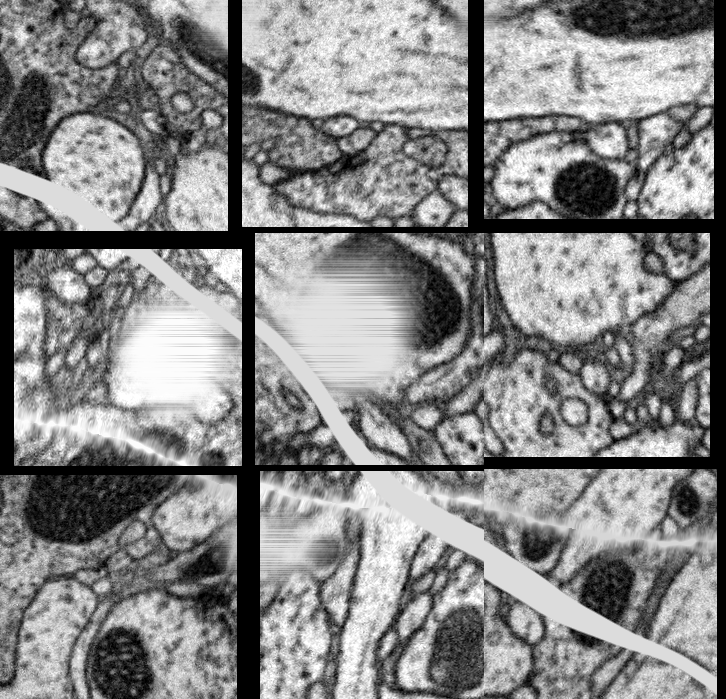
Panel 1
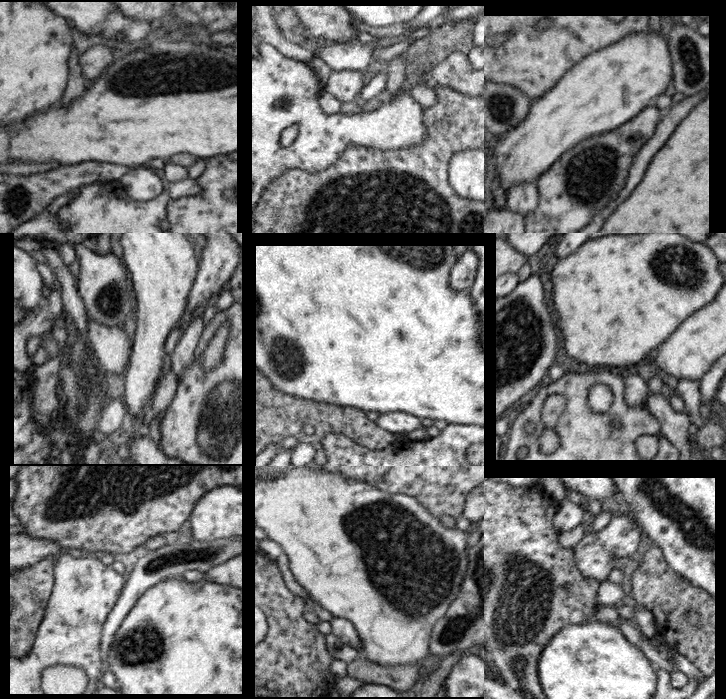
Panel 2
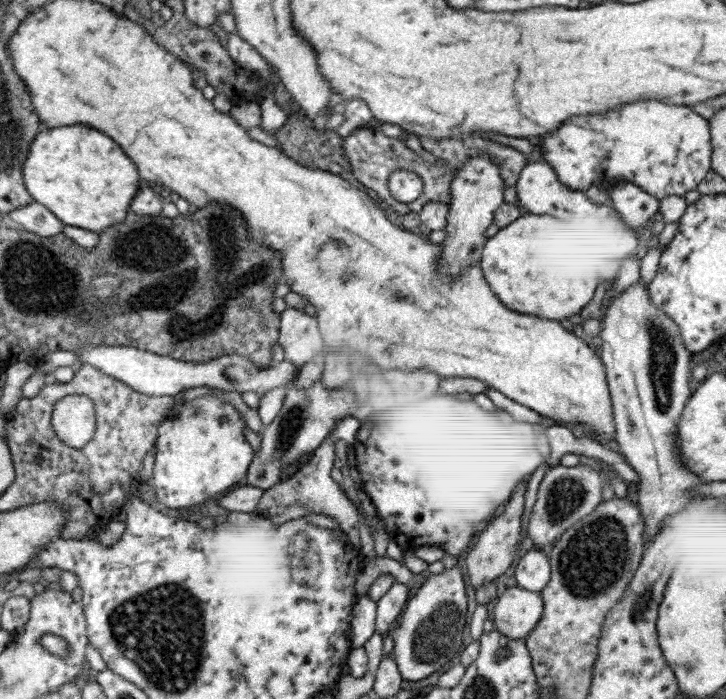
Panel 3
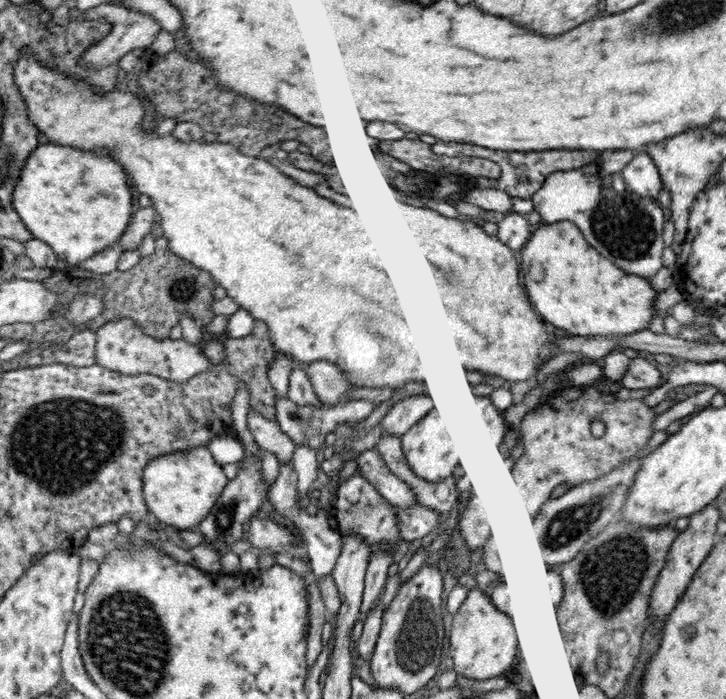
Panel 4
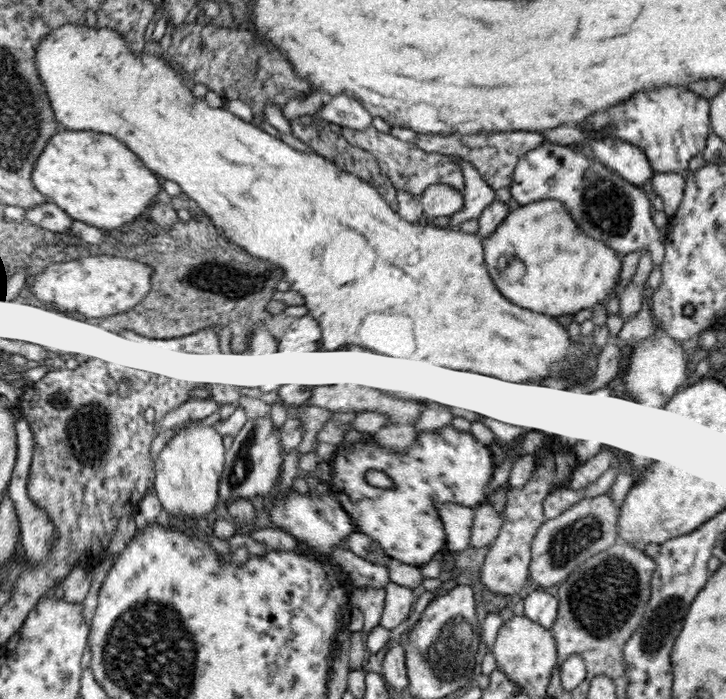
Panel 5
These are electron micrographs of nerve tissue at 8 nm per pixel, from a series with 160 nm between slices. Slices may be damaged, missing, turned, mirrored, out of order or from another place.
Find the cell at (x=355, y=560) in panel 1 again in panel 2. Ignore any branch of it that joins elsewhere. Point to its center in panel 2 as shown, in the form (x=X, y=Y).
(x=112, y=349)

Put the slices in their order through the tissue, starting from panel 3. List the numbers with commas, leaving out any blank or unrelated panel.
3, 5, 4, 1, 2

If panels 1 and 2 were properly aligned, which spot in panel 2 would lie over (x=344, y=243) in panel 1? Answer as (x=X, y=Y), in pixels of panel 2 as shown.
(x=372, y=508)

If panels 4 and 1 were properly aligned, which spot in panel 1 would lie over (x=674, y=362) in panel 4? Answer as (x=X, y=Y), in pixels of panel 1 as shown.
(x=620, y=351)

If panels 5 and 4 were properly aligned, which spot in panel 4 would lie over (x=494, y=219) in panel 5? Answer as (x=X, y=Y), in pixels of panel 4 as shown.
(x=524, y=221)

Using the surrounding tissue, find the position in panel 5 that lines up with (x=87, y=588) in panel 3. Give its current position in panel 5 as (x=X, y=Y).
(x=85, y=607)

